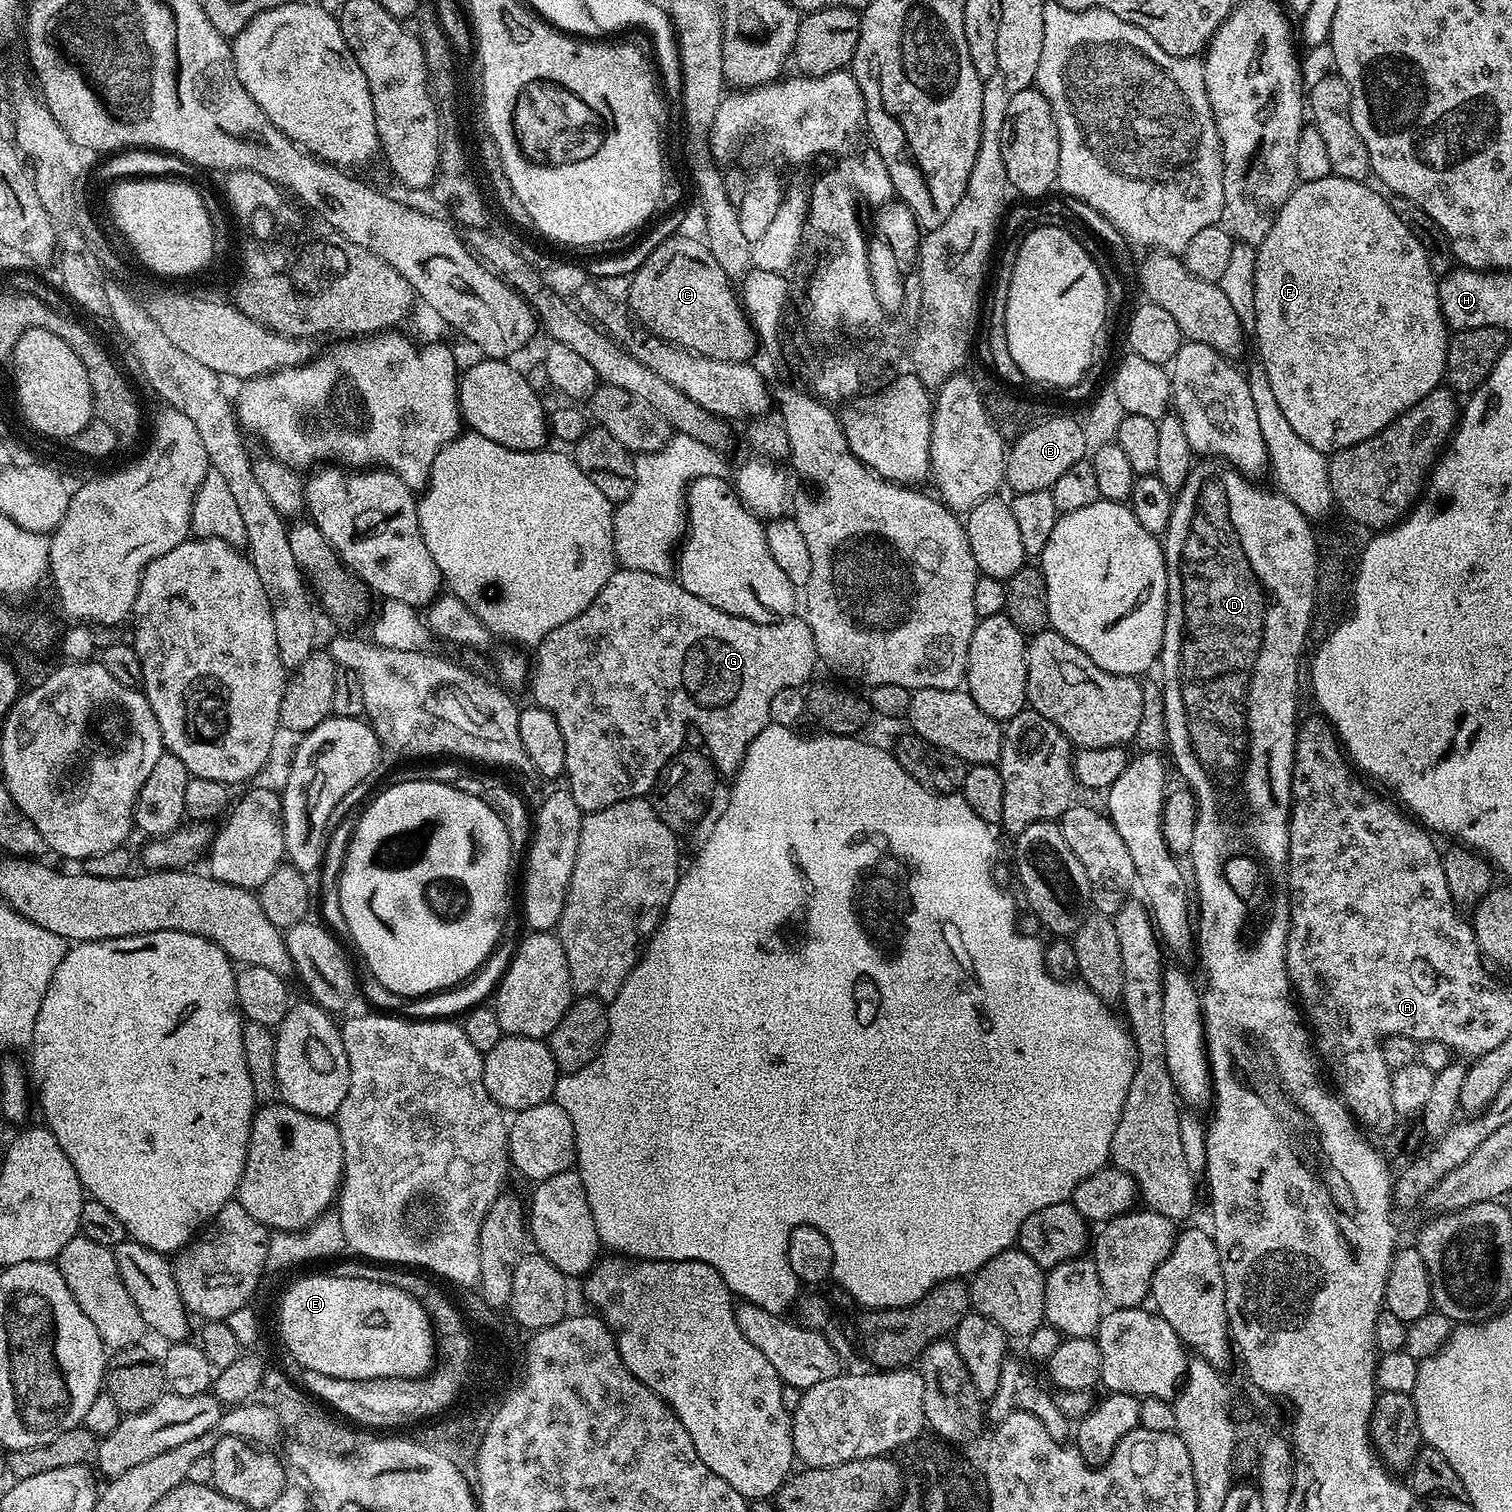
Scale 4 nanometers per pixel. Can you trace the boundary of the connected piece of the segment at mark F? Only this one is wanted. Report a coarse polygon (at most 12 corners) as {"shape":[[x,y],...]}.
{"shape":[[1297,183],[1256,248],[1259,363],[1314,450],[1444,380],[1422,242]]}

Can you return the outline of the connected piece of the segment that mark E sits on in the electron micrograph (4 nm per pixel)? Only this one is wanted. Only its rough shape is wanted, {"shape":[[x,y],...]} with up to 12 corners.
{"shape":[[304,1276],[280,1340],[304,1372],[424,1378],[432,1319],[406,1290]]}

